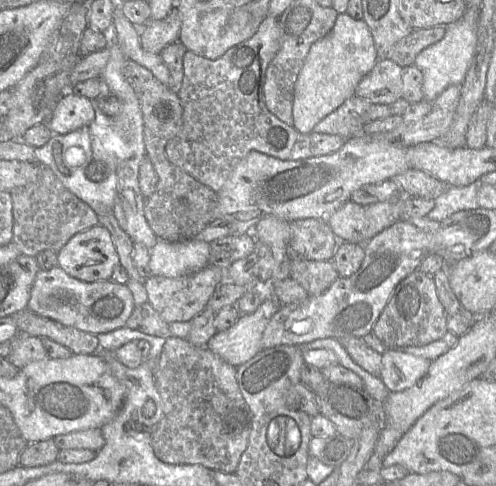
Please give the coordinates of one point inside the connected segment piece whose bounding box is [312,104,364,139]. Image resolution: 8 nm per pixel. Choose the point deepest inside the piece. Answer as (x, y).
(341, 122)

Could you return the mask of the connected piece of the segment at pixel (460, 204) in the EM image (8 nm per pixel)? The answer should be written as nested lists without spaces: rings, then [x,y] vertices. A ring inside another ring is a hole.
[[[478,181],[467,186],[448,187],[440,196],[434,199],[434,207],[426,218],[440,223],[456,212],[479,208],[477,201],[478,187]]]

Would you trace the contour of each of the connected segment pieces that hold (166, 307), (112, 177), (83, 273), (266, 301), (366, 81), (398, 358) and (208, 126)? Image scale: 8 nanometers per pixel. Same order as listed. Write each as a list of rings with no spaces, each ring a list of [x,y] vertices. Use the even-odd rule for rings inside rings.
[[[208,264],[205,268],[189,275],[165,277],[149,275],[144,280],[148,303],[168,324],[191,321],[205,308],[216,288],[226,280],[226,270]]]
[[[96,100],[92,101],[95,118],[88,126],[64,135],[53,134],[45,145],[35,148],[34,154],[37,163],[48,166],[70,192],[88,204],[97,216],[100,216],[113,212],[117,199],[116,158],[112,151],[108,151],[112,117],[99,109]],[[92,161],[105,164],[107,173],[103,179],[92,180],[88,177],[87,170]]]
[[[98,224],[75,234],[58,252],[58,265],[83,282],[109,280],[119,256],[109,231]]]
[[[263,293],[263,300],[255,312],[241,314],[232,327],[217,332],[206,347],[237,368],[262,350],[263,332],[280,307],[274,296],[264,296]]]
[[[379,59],[361,79],[355,96],[365,98],[372,104],[391,104],[402,98],[403,68],[390,59]]]
[[[387,349],[382,353],[379,377],[390,392],[403,391],[427,373],[430,363],[426,358],[401,349]]]
[[[267,15],[250,39],[229,48],[217,59],[210,60],[190,50],[186,50],[184,54],[183,79],[177,93],[183,108],[182,126],[166,144],[165,154],[172,164],[216,193],[222,188],[235,165],[250,151],[258,151],[280,160],[289,160],[299,133],[293,126],[273,115],[267,109],[264,100],[266,70],[279,48],[278,18]]]

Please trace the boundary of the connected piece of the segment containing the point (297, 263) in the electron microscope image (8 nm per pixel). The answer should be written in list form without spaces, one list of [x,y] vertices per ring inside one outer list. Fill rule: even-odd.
[[[291,259],[290,277],[298,282],[309,296],[318,296],[331,286],[339,274],[330,260]]]

